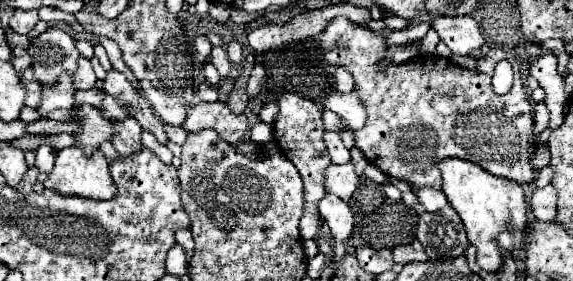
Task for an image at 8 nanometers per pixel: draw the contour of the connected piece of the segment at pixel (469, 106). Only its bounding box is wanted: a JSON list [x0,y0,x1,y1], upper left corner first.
[316,16,536,190]

